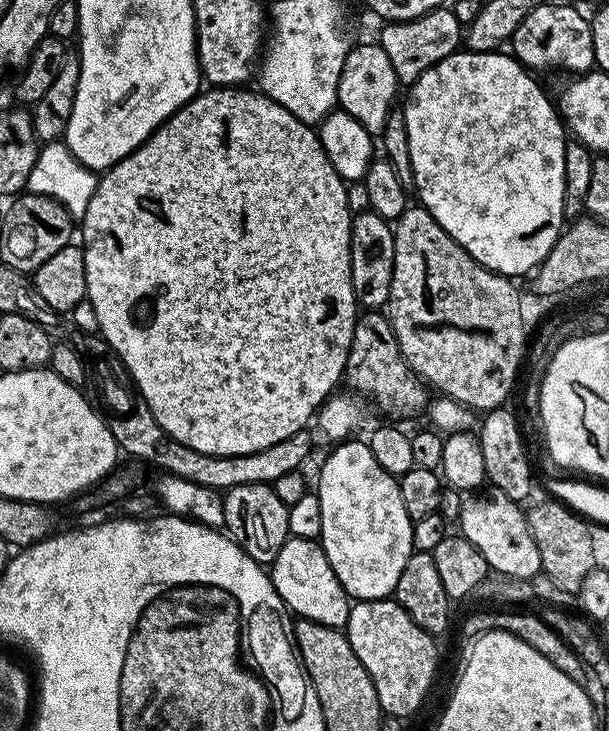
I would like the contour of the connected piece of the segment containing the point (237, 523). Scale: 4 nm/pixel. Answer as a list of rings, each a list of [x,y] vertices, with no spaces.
[[[243,484],[223,493],[227,535],[236,541],[244,553],[261,566],[270,566],[278,558],[278,550],[290,539],[288,505],[274,494],[271,484]]]

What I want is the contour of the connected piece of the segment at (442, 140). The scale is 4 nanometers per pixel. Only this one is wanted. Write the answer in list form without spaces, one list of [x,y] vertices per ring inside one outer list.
[[[457,50],[415,80],[407,89],[408,101],[402,104],[419,203],[479,264],[509,278],[527,277],[539,268],[566,227],[566,128],[557,105],[548,101],[532,76],[535,75],[507,51]]]

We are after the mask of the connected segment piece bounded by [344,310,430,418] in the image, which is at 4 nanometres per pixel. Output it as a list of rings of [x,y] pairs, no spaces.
[[[368,310],[357,315],[354,338],[348,351],[348,361],[344,376],[353,393],[365,392],[382,411],[385,417],[416,416],[430,404],[429,389],[423,380],[413,372],[404,360],[400,347],[396,345],[396,335],[392,332],[392,321],[380,310]]]

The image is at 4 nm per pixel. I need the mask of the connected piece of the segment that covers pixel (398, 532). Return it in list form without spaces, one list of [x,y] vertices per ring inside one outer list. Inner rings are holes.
[[[349,438],[339,443],[332,453],[324,460],[324,465],[320,468],[320,485],[314,488],[317,496],[322,502],[322,530],[318,537],[318,543],[323,548],[326,558],[330,562],[330,566],[334,570],[334,574],[338,578],[338,582],[343,586],[344,591],[348,593],[353,601],[357,600],[382,600],[391,597],[395,593],[398,586],[398,578],[402,575],[402,569],[405,568],[406,562],[413,554],[412,547],[412,525],[414,521],[410,518],[410,514],[406,514],[406,506],[402,506],[402,494],[397,477],[391,476],[386,470],[382,470],[382,466],[378,466],[378,458],[374,458],[374,454],[368,449],[367,443],[363,439]]]

